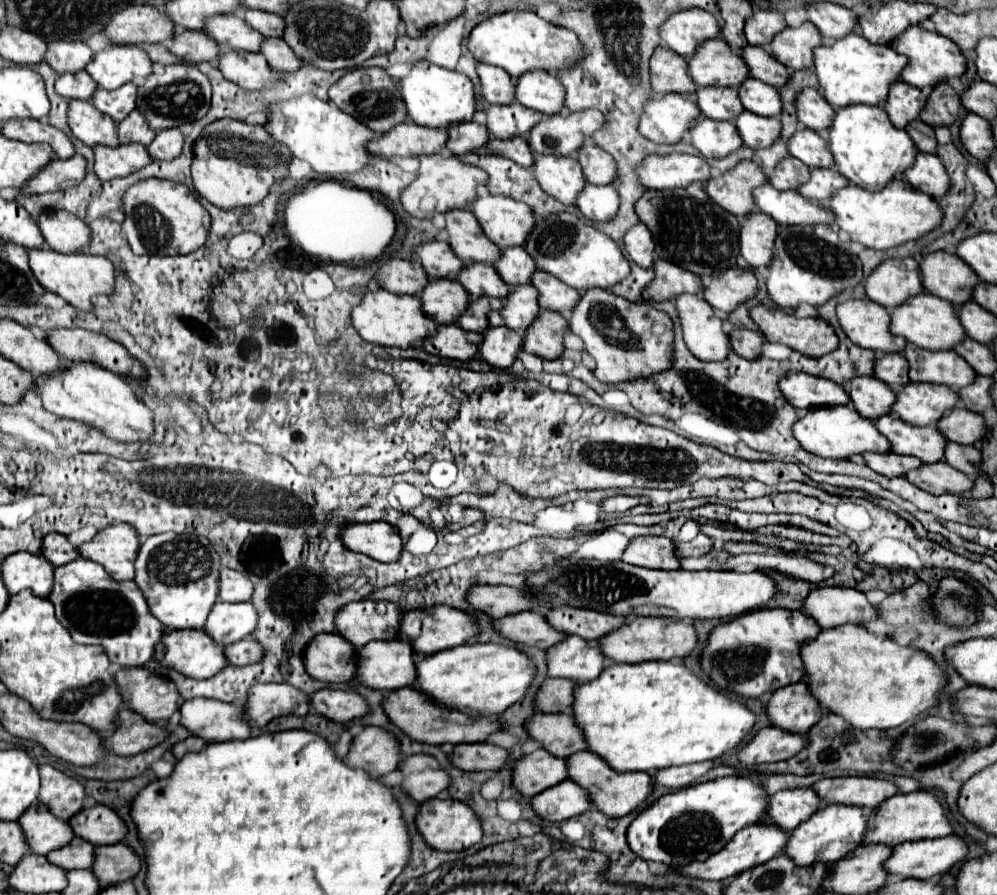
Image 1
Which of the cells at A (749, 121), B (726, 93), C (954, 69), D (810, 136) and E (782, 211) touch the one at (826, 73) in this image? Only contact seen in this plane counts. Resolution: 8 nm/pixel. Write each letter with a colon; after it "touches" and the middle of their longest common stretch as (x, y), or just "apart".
A: apart
B: apart
C: touches (902, 55)
D: apart
E: apart

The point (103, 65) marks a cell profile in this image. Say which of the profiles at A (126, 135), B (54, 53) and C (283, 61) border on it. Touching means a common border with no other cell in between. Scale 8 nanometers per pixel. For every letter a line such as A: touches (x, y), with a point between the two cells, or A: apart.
A: apart
B: touches (90, 62)
C: apart

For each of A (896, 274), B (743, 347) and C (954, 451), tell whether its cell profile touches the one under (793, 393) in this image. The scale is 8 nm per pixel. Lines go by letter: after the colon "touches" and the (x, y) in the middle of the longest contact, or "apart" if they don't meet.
A: apart
B: apart
C: apart

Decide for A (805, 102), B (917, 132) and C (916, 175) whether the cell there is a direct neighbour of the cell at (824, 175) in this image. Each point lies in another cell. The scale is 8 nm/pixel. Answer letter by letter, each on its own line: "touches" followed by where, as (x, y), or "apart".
A: apart
B: apart
C: apart

